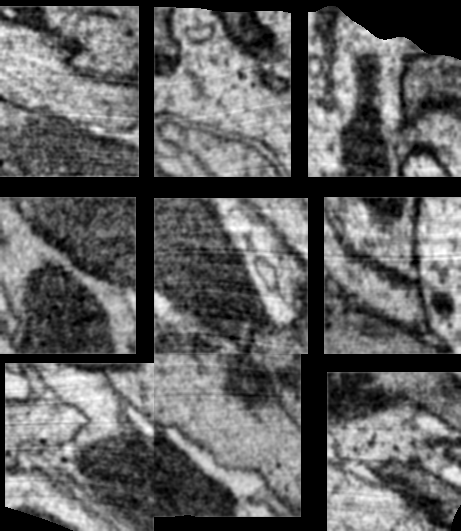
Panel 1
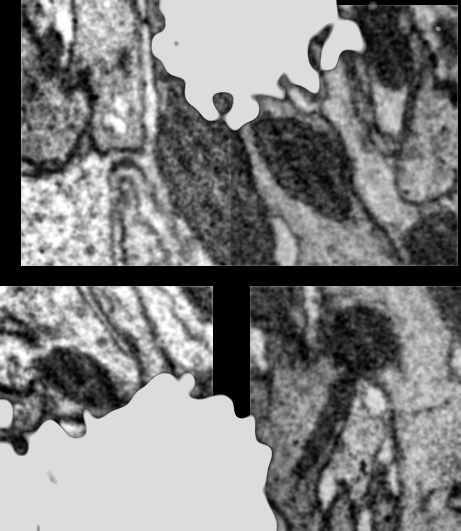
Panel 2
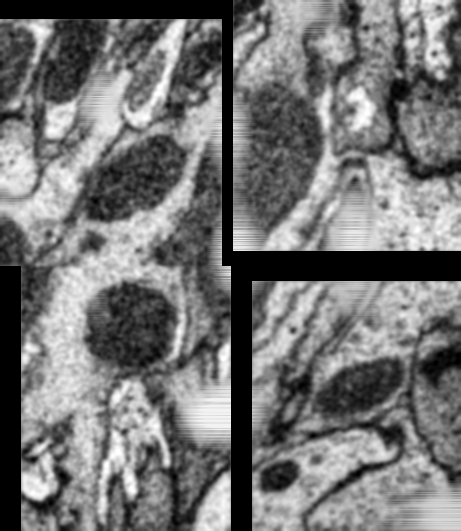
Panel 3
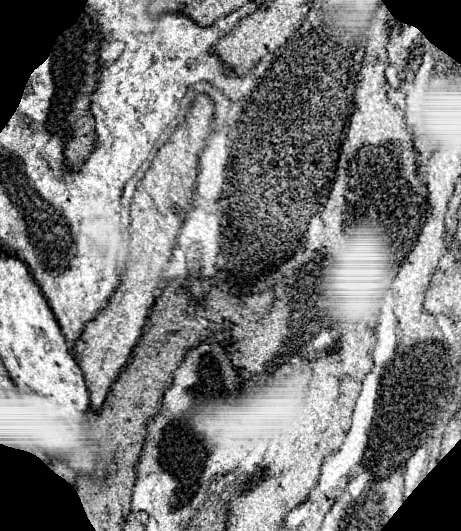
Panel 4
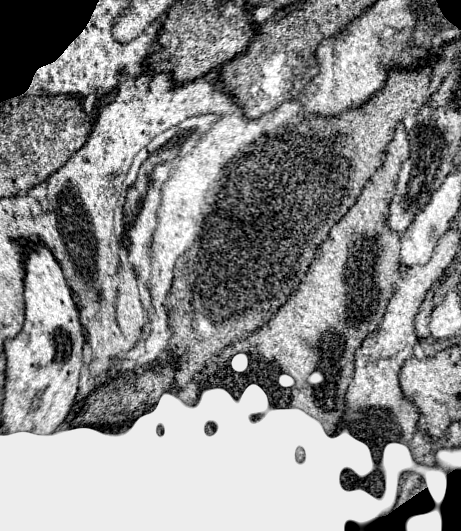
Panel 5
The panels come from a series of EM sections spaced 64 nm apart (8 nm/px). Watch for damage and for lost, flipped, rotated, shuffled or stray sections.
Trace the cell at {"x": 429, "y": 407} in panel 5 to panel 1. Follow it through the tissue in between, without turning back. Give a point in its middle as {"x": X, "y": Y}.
{"x": 42, "y": 422}

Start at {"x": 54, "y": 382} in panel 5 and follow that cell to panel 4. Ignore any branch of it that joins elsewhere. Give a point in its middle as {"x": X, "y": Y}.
{"x": 55, "y": 400}

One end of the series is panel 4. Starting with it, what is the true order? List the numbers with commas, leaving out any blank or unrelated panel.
4, 1, 2, 3, 5

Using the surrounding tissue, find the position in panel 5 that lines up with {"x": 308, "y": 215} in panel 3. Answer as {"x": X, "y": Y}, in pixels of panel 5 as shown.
{"x": 195, "y": 168}

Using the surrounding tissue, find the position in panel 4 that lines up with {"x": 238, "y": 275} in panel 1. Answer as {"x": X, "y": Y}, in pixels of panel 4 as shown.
{"x": 227, "y": 266}

